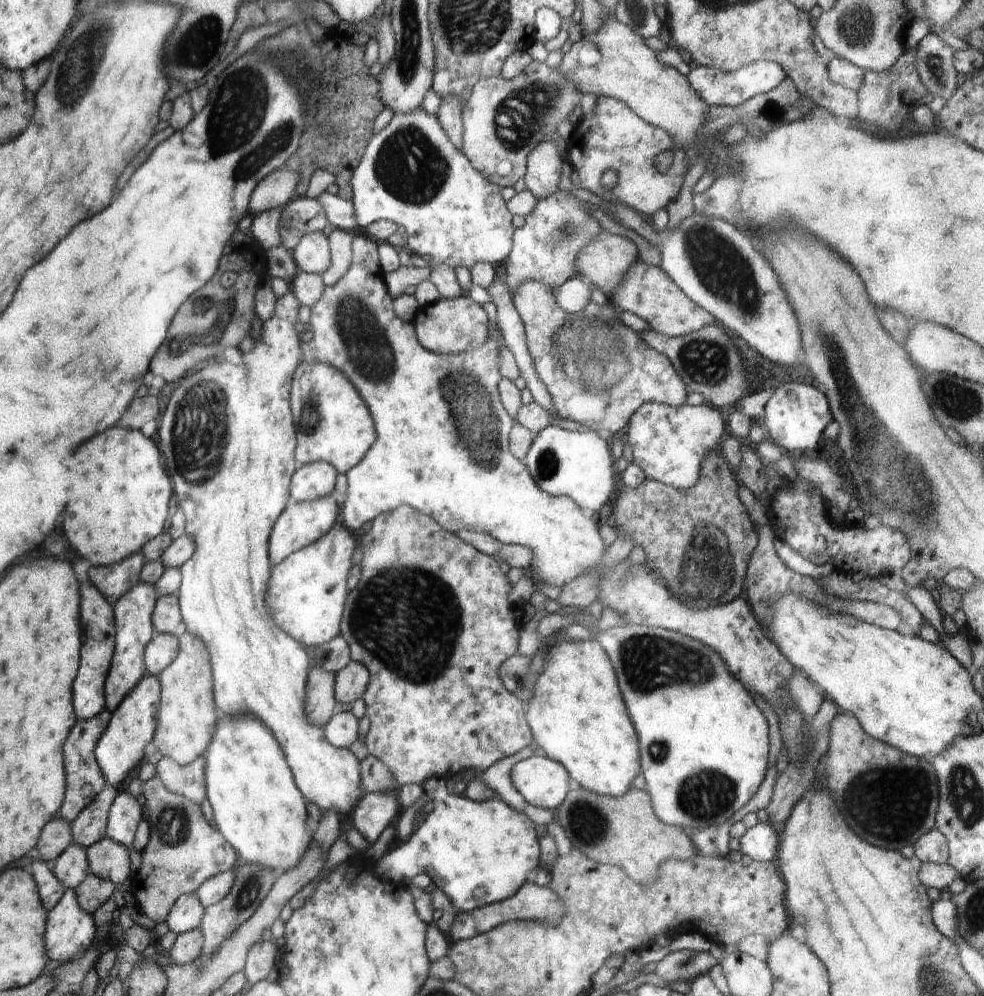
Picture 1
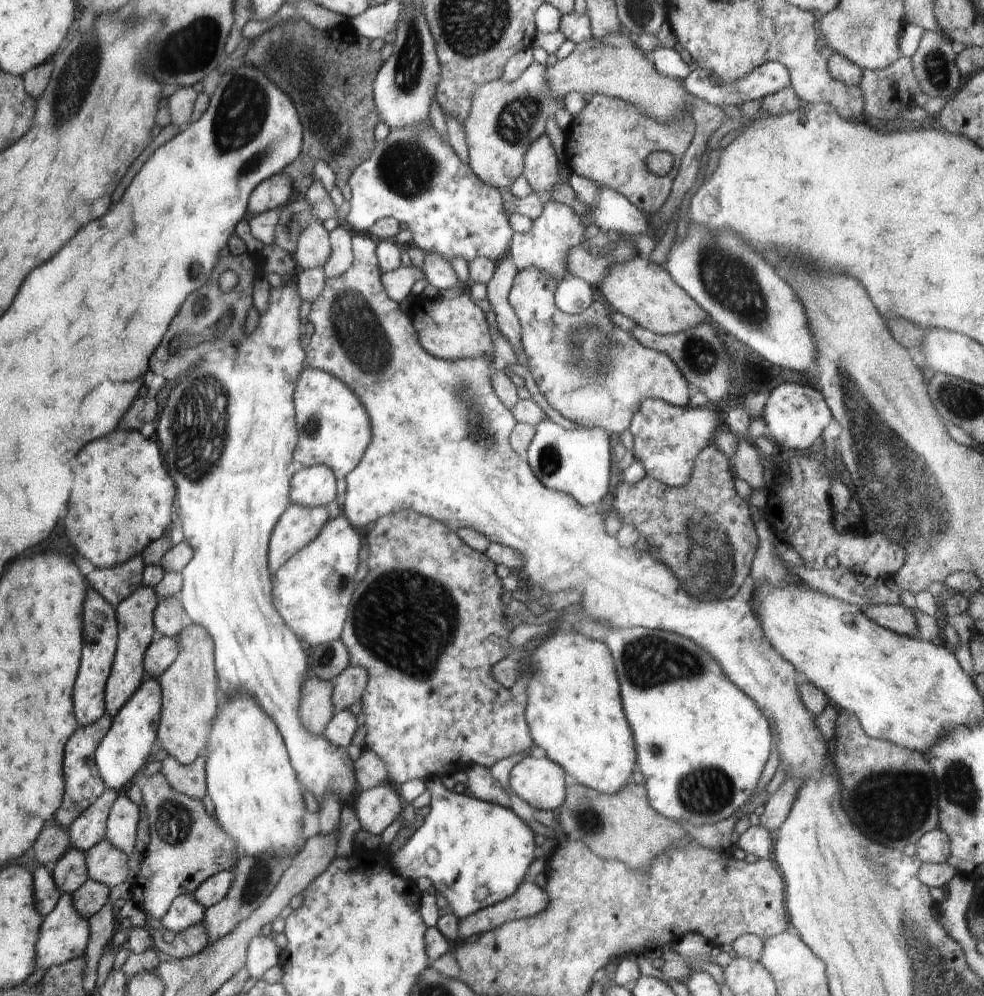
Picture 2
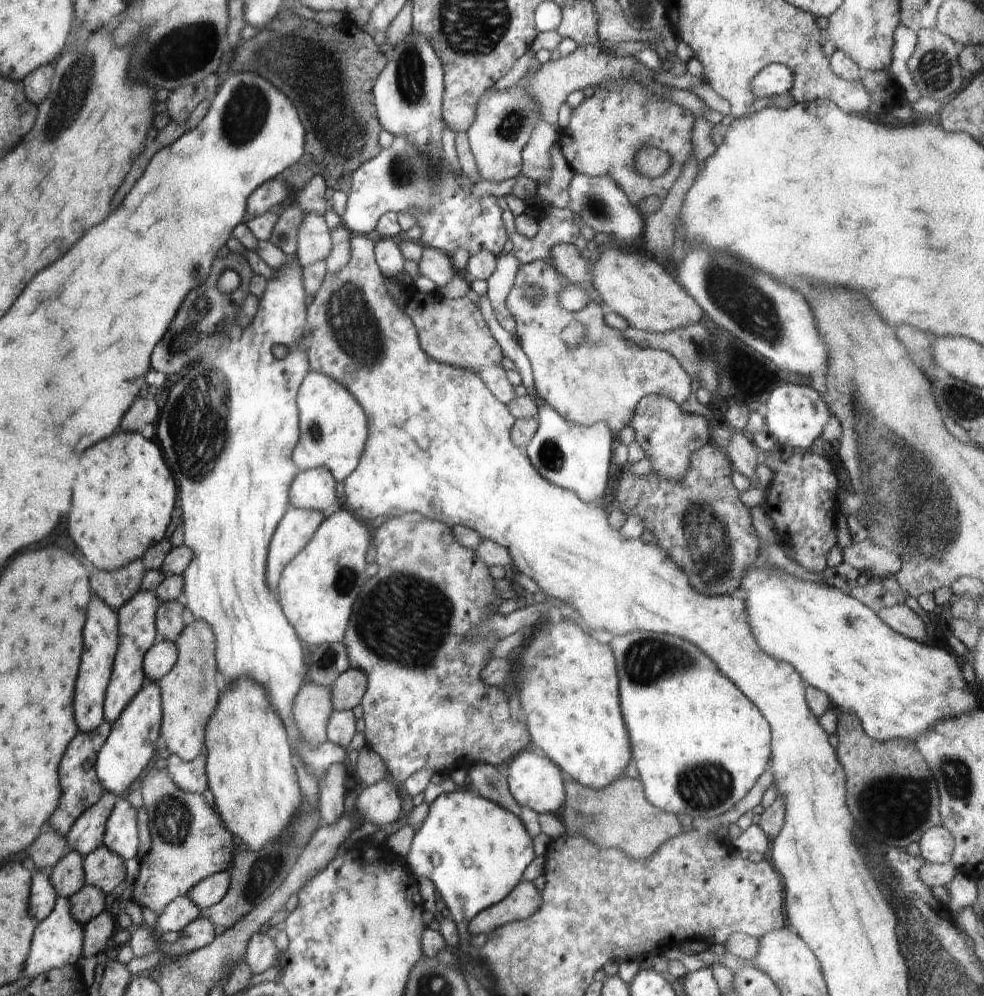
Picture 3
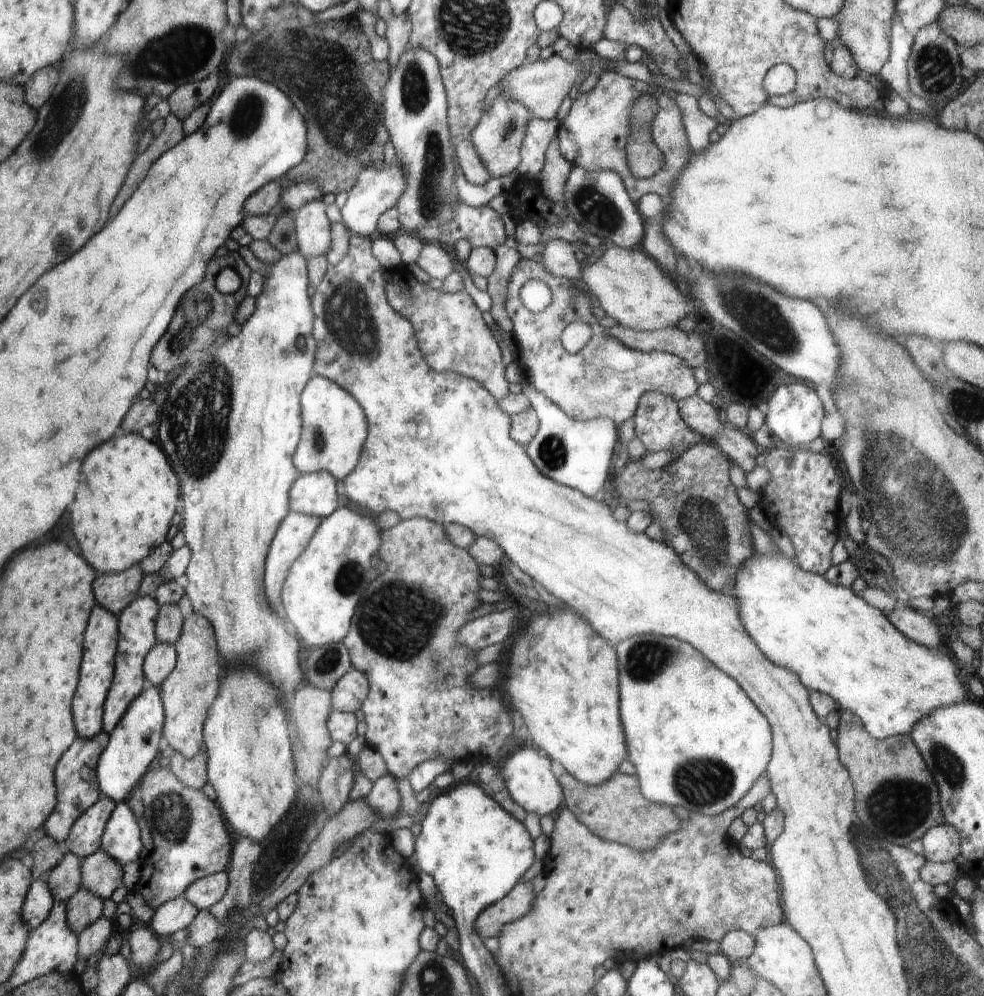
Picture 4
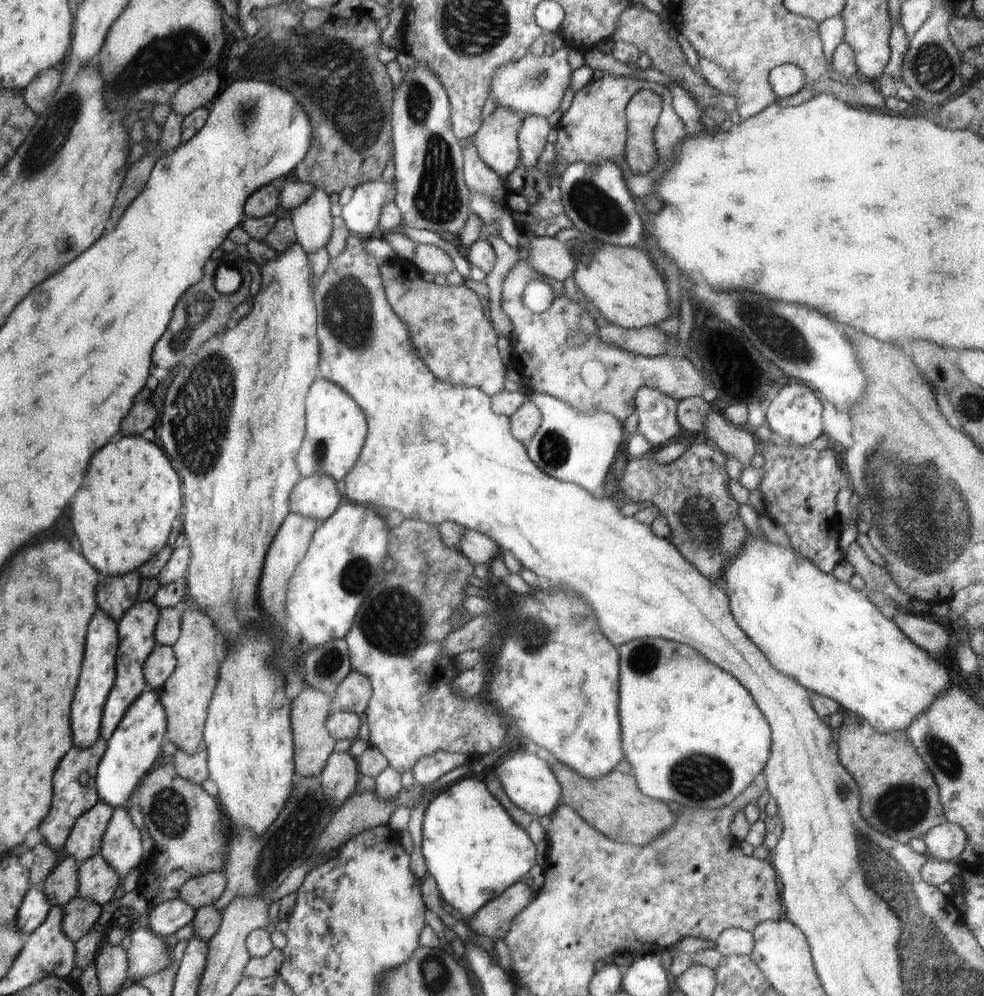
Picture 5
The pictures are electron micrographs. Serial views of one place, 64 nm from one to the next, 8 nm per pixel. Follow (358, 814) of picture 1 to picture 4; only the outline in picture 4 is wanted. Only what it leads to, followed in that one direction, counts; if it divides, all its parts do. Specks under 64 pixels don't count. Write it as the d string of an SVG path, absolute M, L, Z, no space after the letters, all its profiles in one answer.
M387 772L373 782L371 792L364 796L383 819L392 820L400 812L400 795L397 778Z

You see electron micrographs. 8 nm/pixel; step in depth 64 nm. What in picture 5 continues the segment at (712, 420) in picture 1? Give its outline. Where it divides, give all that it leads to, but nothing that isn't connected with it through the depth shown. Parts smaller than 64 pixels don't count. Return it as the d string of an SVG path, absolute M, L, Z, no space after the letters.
M642 387L635 394L635 413L638 415L637 433L651 443L653 450L682 437L684 432L676 418L677 401L658 389Z

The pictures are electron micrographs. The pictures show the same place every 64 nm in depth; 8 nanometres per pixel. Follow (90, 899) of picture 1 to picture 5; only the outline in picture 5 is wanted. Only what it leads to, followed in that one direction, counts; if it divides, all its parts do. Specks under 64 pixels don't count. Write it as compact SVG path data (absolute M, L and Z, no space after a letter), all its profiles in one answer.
M82 894L74 897L64 906L63 930L66 936L76 944L77 940L91 932L90 928L102 914L98 903L90 902Z

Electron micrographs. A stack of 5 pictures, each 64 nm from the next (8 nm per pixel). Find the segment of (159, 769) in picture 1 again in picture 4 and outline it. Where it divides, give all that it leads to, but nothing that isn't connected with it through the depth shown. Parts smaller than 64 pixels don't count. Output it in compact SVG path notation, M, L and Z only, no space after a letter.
M203 749L192 758L182 756L178 751L170 757L169 769L183 785L193 789L201 789L209 782L207 777L206 751Z

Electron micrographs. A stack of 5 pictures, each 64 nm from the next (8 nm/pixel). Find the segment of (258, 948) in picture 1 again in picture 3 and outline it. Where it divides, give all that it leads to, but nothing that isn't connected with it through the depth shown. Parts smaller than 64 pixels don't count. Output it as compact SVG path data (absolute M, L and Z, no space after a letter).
M258 931L250 937L244 960L250 965L254 974L264 973L268 968L274 967L279 953L273 938Z

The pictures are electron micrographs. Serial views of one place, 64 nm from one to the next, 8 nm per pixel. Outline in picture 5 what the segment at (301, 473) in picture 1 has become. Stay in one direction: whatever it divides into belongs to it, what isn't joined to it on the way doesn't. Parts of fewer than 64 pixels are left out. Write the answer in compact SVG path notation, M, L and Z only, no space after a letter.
M316 473L302 478L294 485L290 495L290 510L302 516L325 521L344 500L336 490L336 483L330 475Z

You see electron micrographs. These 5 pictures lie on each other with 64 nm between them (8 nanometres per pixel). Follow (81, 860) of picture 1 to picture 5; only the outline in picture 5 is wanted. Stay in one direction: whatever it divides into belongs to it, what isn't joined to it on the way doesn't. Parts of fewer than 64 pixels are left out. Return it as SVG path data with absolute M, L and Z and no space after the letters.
M68 856L58 863L42 882L42 892L46 894L51 906L68 905L80 894L78 868L75 858Z

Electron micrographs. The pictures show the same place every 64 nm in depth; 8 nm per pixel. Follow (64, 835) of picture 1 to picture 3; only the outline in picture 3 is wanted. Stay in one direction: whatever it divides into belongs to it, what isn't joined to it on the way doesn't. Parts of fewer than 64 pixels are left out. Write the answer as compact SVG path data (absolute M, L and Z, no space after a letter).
M50 828L42 830L42 834L30 846L30 856L38 871L48 866L54 867L68 851L67 837Z

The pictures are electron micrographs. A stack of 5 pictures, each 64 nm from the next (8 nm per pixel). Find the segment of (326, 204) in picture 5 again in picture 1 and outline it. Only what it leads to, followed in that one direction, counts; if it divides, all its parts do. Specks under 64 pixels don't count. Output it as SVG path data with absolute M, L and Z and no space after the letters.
M322 231L307 232L301 236L292 252L298 270L321 275L331 263L329 240Z

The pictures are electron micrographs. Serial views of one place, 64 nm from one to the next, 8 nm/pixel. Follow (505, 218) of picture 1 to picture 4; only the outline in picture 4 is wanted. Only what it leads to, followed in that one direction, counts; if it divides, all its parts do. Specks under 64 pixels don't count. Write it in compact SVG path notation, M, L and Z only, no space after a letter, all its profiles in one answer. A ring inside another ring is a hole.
M397 157L388 167L383 162L383 166L380 168L363 168L358 175L356 184L348 191L347 201L340 209L342 222L354 235L374 237L377 235L377 222L380 215L384 214L389 208L396 207L398 199L404 192L405 178ZM462 200L455 207L451 222L438 228L442 231L438 243L450 246L456 241L467 238L472 247L490 247L494 250L504 243L506 238L500 214L489 205L474 209Z

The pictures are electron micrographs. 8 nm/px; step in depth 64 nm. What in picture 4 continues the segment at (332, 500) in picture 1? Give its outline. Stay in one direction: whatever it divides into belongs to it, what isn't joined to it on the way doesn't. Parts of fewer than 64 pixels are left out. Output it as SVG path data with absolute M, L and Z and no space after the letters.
M289 511L274 535L266 557L264 594L270 606L280 608L280 594L289 568L306 550L322 518Z

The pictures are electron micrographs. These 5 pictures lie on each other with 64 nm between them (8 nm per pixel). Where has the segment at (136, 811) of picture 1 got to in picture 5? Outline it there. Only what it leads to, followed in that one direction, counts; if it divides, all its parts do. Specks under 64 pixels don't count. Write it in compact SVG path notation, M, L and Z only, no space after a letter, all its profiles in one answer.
M127 808L113 810L112 820L101 842L101 853L120 875L120 882L144 860L140 831L133 825Z

